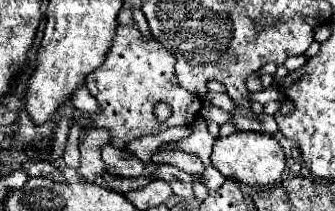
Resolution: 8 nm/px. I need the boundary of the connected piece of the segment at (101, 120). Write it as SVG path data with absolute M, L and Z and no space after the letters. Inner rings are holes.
M118 25L104 63L88 73L86 83L96 83L94 97L100 105L100 113L90 115L92 129L106 129L110 133L108 143L122 151L138 137L158 135L176 125L192 125L202 109L202 99L176 83L174 55L158 41L142 41L140 31L134 29L134 25ZM158 103L166 103L172 109L172 115L166 121L158 121L154 115Z

